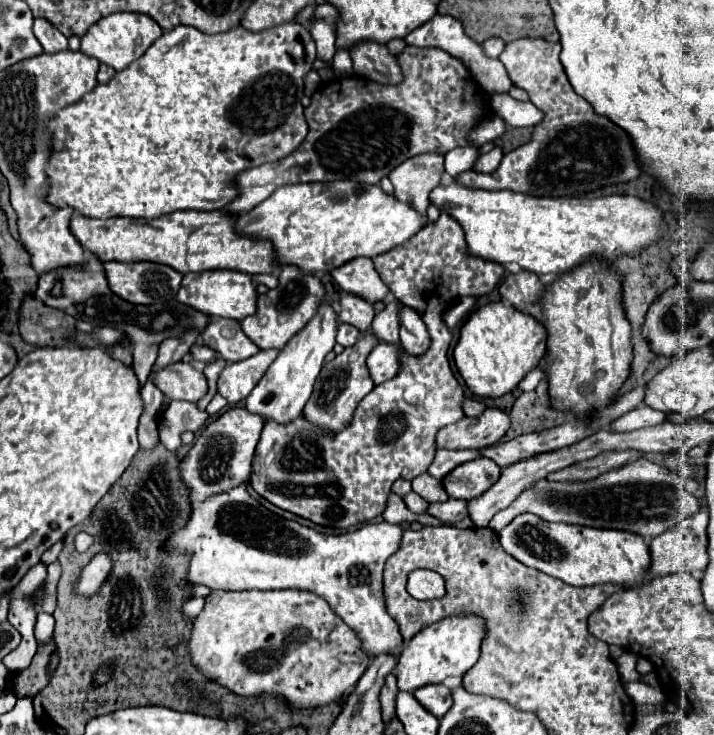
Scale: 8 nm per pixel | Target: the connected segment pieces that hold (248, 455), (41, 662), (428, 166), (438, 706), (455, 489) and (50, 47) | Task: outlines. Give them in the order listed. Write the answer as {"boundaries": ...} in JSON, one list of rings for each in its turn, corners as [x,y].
{"boundaries":[[[[232,407],[224,411],[216,421],[212,421],[202,435],[194,441],[194,447],[182,459],[182,477],[190,489],[192,505],[202,503],[206,497],[228,491],[250,479],[250,467],[256,443],[260,439],[264,419],[256,413],[250,413],[246,407]]],[[[50,639],[48,643],[40,643],[30,667],[16,671],[12,675],[12,687],[10,689],[18,699],[36,697],[48,685],[48,681],[50,681],[48,663],[50,663],[50,657],[54,651],[56,651],[54,639]]],[[[436,153],[414,155],[408,161],[400,163],[390,171],[388,179],[396,189],[396,199],[410,203],[424,219],[422,227],[428,225],[426,209],[428,209],[428,191],[436,187],[444,173],[444,157]]],[[[428,685],[420,687],[420,691],[414,691],[414,697],[438,719],[452,707],[452,693],[446,685]]],[[[472,459],[468,463],[458,465],[448,477],[442,479],[446,493],[452,499],[474,499],[490,489],[500,477],[500,467],[490,459]]],[[[46,19],[34,21],[34,35],[46,53],[58,53],[58,51],[68,49],[68,39],[60,35],[60,31],[52,27],[52,23],[48,23]]]]}

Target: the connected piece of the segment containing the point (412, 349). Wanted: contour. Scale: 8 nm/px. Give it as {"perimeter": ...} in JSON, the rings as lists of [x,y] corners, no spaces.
{"perimeter":[[[400,307],[400,345],[408,355],[424,355],[430,347],[430,335],[420,315],[410,307]]]}

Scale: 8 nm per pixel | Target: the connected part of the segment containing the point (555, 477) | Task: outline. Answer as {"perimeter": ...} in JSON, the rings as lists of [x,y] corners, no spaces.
{"perimeter":[[[606,451],[604,455],[596,455],[588,461],[580,461],[560,471],[554,471],[546,479],[548,481],[588,481],[588,479],[596,479],[598,475],[606,471],[616,469],[618,465],[622,467],[624,463],[632,459],[640,459],[640,457],[642,453],[636,453],[636,451]]]}

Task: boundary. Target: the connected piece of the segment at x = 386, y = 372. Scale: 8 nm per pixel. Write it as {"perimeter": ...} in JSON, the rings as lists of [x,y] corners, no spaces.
{"perimeter":[[[378,343],[368,355],[368,369],[376,385],[392,379],[400,371],[400,345]]]}

